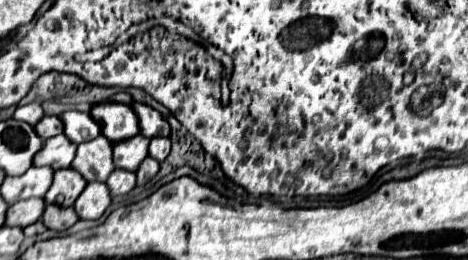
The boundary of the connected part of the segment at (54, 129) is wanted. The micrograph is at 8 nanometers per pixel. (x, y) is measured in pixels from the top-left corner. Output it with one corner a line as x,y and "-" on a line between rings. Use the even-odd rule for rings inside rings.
43,117
37,125
35,125
35,133
43,139
55,137
59,133
63,133
63,123
59,117

